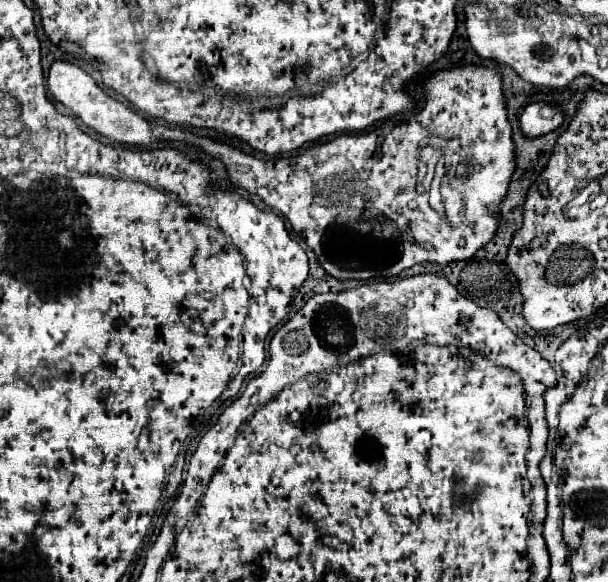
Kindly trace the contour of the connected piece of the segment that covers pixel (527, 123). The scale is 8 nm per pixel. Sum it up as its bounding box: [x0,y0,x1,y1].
[519,103,563,137]

